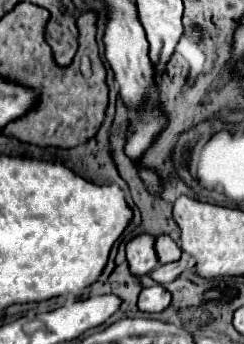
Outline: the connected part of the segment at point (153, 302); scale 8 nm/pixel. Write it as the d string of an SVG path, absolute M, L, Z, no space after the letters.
M161 285L143 289L139 295L139 309L145 313L161 313L169 305L171 305L171 293Z

